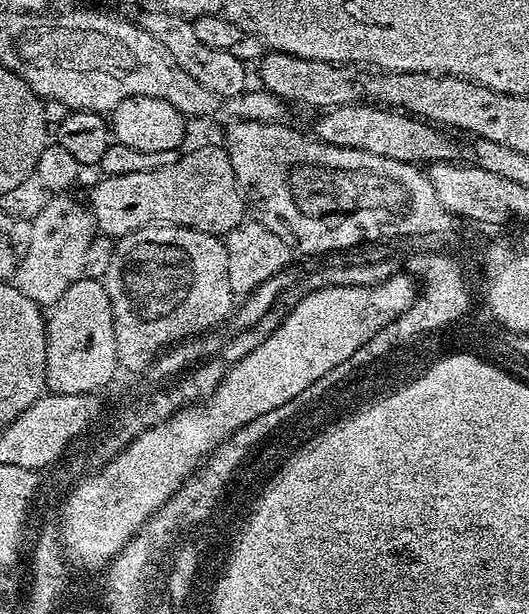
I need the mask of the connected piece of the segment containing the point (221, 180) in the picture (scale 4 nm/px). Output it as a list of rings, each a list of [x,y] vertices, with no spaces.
[[[204,144],[193,152],[181,155],[170,166],[162,166],[145,172],[122,174],[121,176],[105,175],[104,180],[96,184],[92,192],[90,211],[97,229],[103,235],[113,238],[124,236],[135,228],[143,228],[146,224],[179,224],[182,228],[197,228],[200,232],[208,232],[211,236],[223,237],[234,231],[245,219],[246,201],[234,174],[234,166],[230,162],[227,151],[223,147],[215,148],[212,144]]]

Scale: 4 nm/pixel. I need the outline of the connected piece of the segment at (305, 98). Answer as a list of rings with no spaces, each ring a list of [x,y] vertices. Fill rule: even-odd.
[[[270,50],[266,52],[260,62],[261,87],[268,92],[274,93],[283,100],[296,100],[304,104],[316,107],[316,110],[327,110],[338,105],[352,104],[362,94],[362,88],[348,82],[349,72],[341,65],[310,60],[288,55],[286,52]]]

